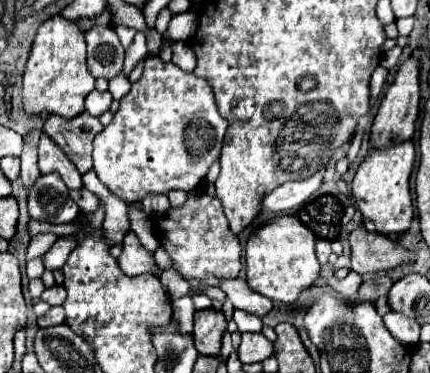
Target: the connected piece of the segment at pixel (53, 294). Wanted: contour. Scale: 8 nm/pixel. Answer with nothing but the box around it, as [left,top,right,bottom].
[41,284,67,306]

